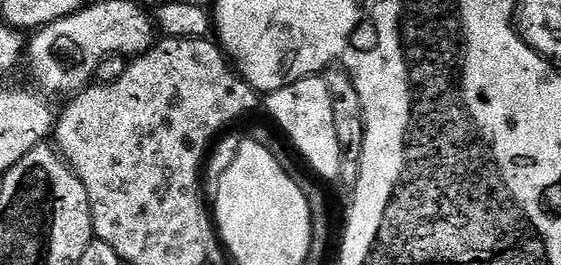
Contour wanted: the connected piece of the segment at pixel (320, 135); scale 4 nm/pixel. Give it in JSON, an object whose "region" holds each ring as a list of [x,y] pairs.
{"region":[[[327,78],[299,79],[297,83],[267,92],[266,99],[268,99],[268,111],[272,114],[271,122],[283,132],[287,142],[294,148],[295,154],[307,164],[310,171],[312,166],[311,174],[321,180],[339,180],[342,156],[338,145],[338,133],[334,133],[334,113],[330,109]]]}

